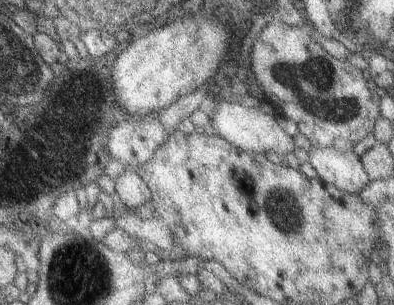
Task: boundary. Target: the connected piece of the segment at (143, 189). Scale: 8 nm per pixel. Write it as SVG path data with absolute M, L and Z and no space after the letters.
M128 169L114 180L114 191L118 198L129 210L136 209L142 204L148 204L151 195L147 185L137 174L136 170Z

